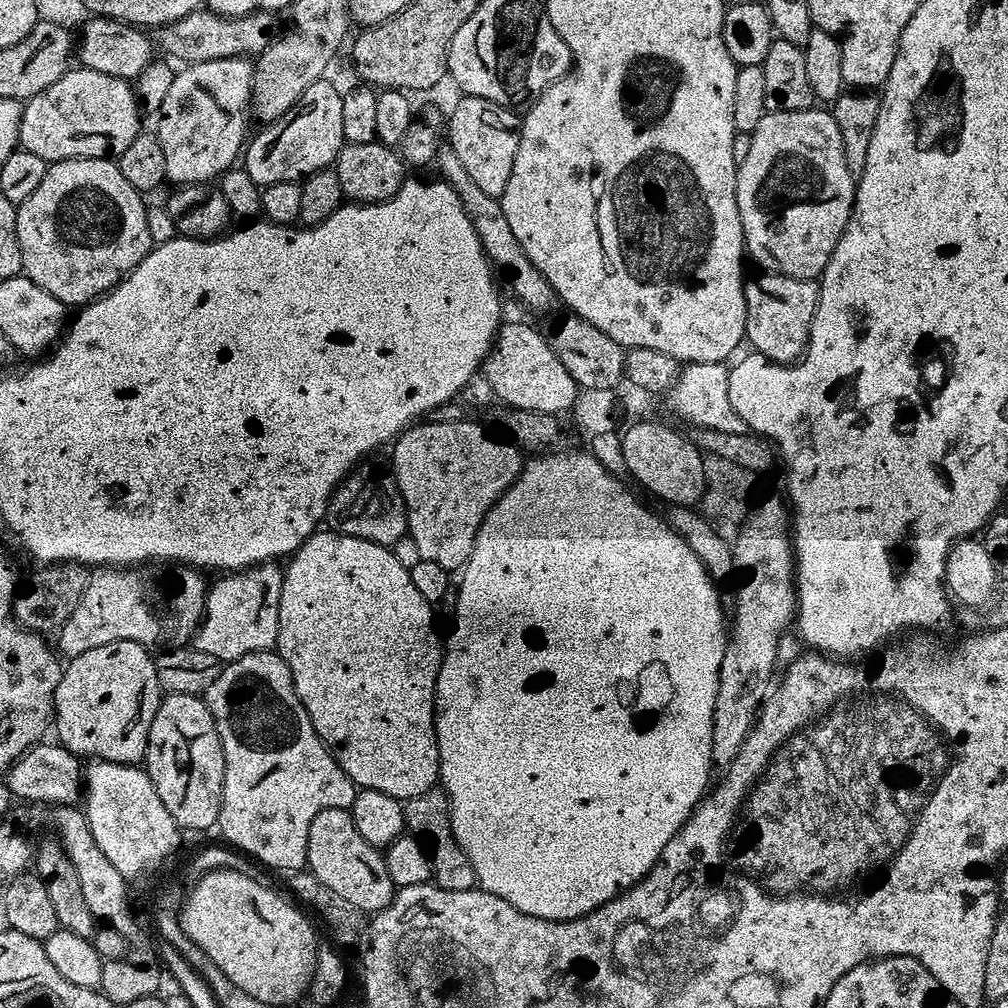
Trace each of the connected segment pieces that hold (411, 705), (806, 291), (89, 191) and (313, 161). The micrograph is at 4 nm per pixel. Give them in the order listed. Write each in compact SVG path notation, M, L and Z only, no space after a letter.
M317 530L300 549L292 553L283 569L282 598L278 602L278 638L275 651L284 659L292 675L292 685L296 688L298 698L310 714L310 722L318 734L318 738L328 747L338 766L360 788L382 790L382 794L390 794L398 801L406 801L418 794L426 794L426 790L437 787L440 778L440 755L436 741L436 683L442 655L442 632L436 629L438 624L434 605L426 602L422 594L414 586L408 573L409 565L403 564L395 556L391 547L374 542L366 542L362 538L344 536L331 530Z
M756 270L744 281L746 294L747 343L753 344L755 351L774 364L791 364L799 361L808 345L810 322L818 302L820 285L816 280L790 278L780 272Z
M78 156L74 160L58 160L49 163L46 174L42 178L42 186L38 186L38 190L34 190L34 194L30 194L30 198L23 200L16 210L16 237L20 247L20 266L23 275L29 276L35 284L42 286L42 290L54 294L54 298L61 300L65 306L72 306L72 304L83 306L103 296L114 285L119 284L129 272L133 272L138 266L138 262L142 262L142 258L146 258L146 254L151 252L154 247L150 238L150 226L146 226L148 208L146 203L144 204L144 200L145 197L140 191L134 186L130 186L130 182L126 182L120 165L115 159L101 158L95 160L94 158Z
M321 78L306 86L302 98L286 114L265 123L256 137L247 141L242 167L261 186L283 180L303 181L305 176L332 168L346 141L342 134L342 92Z

